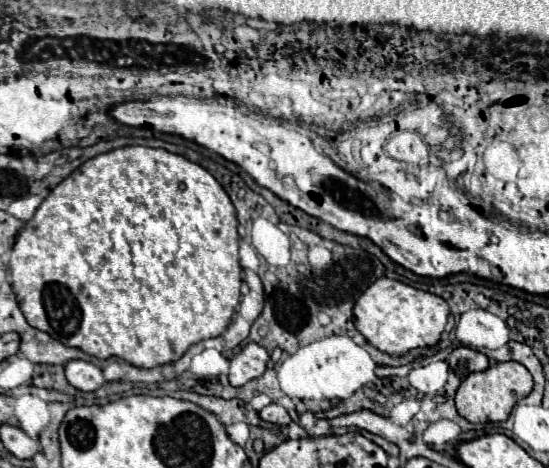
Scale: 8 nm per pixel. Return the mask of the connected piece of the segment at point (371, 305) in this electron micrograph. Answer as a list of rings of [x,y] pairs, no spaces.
[[[378,278],[368,290],[360,294],[354,304],[356,330],[378,350],[400,356],[412,348],[424,348],[438,344],[448,320],[448,304],[444,298],[412,288],[398,280]]]

